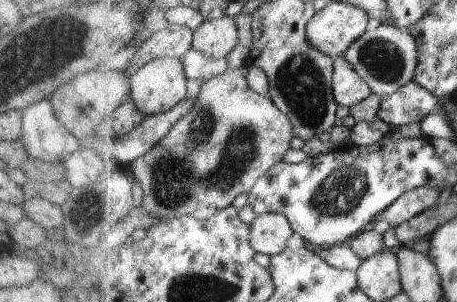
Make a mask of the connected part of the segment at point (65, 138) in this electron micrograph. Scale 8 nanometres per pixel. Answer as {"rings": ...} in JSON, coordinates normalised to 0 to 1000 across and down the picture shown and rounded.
{"rings":[[[103,328],[46,364],[46,447],[61,520],[98,540],[131,540],[142,517],[175,490],[173,464],[120,394]]]}

